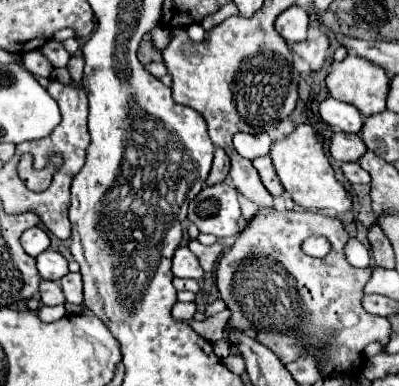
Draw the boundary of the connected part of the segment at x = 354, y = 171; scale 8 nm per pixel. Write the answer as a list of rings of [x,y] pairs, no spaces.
[[[345,162],[345,164],[341,166],[341,170],[343,170],[345,178],[347,178],[351,184],[369,184],[369,180],[371,180],[369,174],[359,168],[357,162]]]

